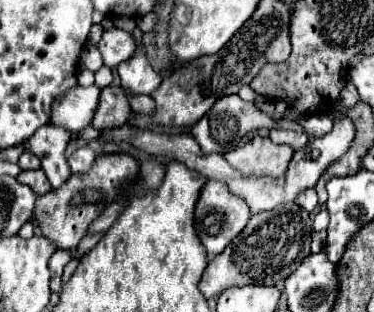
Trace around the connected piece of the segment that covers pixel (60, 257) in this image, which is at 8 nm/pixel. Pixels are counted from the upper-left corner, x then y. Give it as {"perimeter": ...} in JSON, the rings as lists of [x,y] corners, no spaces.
{"perimeter":[[[55,250],[49,258],[49,272],[51,272],[51,292],[61,290],[61,274],[65,264],[71,260],[71,252],[67,250]]]}

